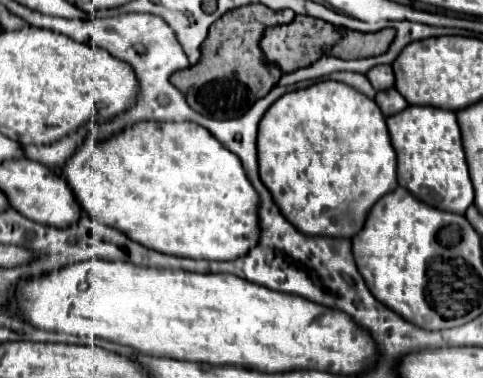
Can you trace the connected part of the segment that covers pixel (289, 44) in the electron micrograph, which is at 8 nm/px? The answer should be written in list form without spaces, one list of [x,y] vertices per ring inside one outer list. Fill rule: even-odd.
[[[296,16],[290,24],[266,30],[266,36],[262,38],[262,50],[270,62],[276,62],[282,68],[282,72],[294,72],[298,68],[306,68],[306,66],[314,64],[324,54],[338,56],[344,60],[370,58],[370,56],[384,54],[390,48],[390,44],[394,42],[394,38],[396,38],[394,28],[384,28],[374,34],[364,34],[364,32],[332,26],[318,18]],[[318,44],[322,44],[322,48],[318,48]]]

